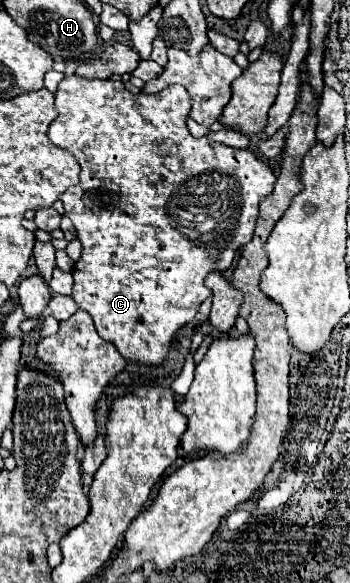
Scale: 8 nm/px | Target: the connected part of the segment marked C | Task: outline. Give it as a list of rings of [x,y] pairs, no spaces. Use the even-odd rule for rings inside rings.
[[[73,74],[73,76],[65,76],[61,80],[59,90],[55,94],[55,106],[59,110],[59,116],[49,126],[49,140],[53,144],[59,144],[61,148],[69,150],[81,166],[79,184],[75,188],[67,188],[67,192],[63,192],[63,196],[61,196],[65,214],[73,220],[73,224],[77,228],[77,238],[83,244],[83,254],[81,254],[79,262],[75,262],[75,268],[73,268],[75,284],[73,284],[71,298],[77,302],[77,306],[81,310],[91,314],[99,336],[103,340],[111,342],[125,360],[137,362],[143,366],[161,366],[169,354],[175,332],[181,326],[185,326],[187,322],[191,322],[195,318],[195,314],[199,312],[201,302],[211,296],[211,290],[203,284],[205,276],[211,272],[225,272],[227,268],[231,268],[237,250],[243,244],[247,244],[247,240],[251,240],[255,222],[259,216],[259,202],[263,200],[263,196],[271,194],[277,176],[273,176],[269,164],[263,162],[249,148],[247,150],[231,148],[221,142],[211,142],[207,136],[193,138],[187,128],[187,118],[191,112],[191,96],[181,84],[171,84],[157,94],[143,94],[143,92],[131,94],[123,82],[115,82],[109,78],[107,80],[83,78],[83,76]]]

